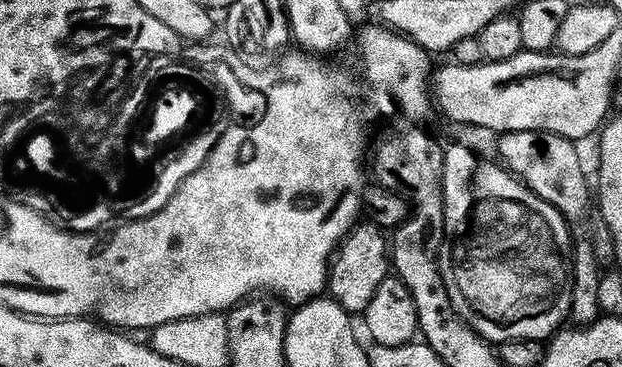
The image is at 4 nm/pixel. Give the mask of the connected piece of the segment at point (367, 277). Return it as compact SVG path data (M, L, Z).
M358 223L346 235L330 263L327 288L330 297L350 314L361 314L370 304L379 284L389 276L391 258L386 234L376 223Z

